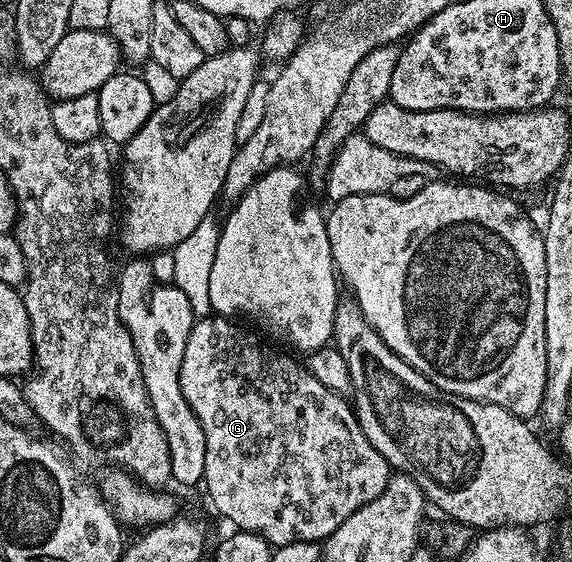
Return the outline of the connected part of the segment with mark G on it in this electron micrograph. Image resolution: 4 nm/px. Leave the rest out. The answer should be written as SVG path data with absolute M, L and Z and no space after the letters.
M209 315L203 319L195 320L192 331L188 335L188 343L184 347L184 363L180 363L180 391L184 399L188 399L188 407L200 419L200 427L204 427L204 475L202 481L206 485L206 493L214 504L214 509L222 517L227 517L234 524L233 528L248 533L258 533L263 539L269 541L271 546L287 545L293 541L325 542L327 537L348 519L360 507L372 503L376 495L384 491L389 483L392 470L384 455L368 443L364 431L358 425L351 402L343 394L333 393L316 375L312 375L301 360L289 357L286 353L277 353L274 349L262 345L262 341L254 333L238 326L237 320L221 315Z

